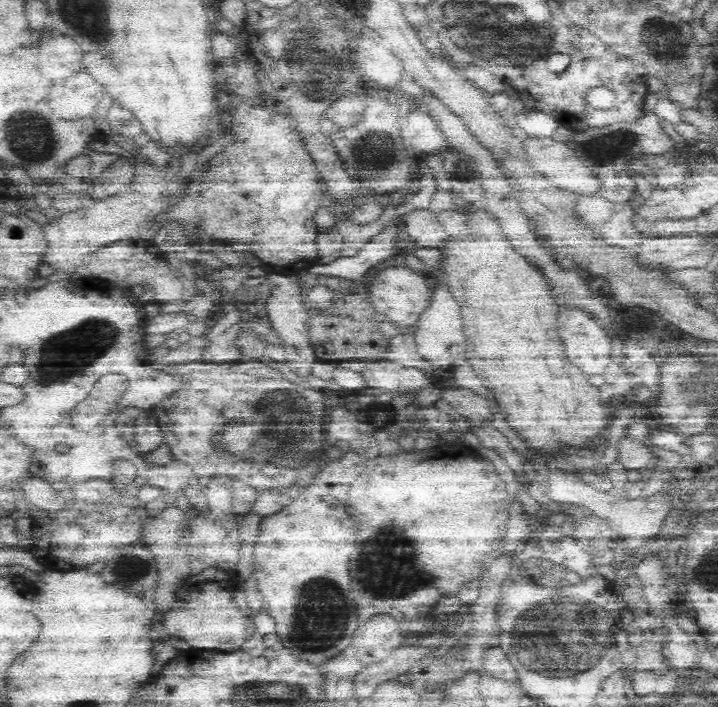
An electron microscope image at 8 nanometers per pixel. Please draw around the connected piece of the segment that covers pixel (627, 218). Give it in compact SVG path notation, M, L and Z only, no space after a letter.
M632 202L615 205L612 218L602 226L602 239L608 246L634 249L640 246L642 235L634 231L632 214L636 204Z

